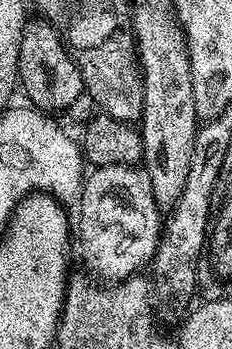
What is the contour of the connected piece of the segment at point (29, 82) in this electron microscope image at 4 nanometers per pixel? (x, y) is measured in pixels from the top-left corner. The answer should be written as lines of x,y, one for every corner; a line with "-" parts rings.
45,20
27,21
24,36
20,40
18,81
26,89
29,105
43,112
66,110
78,97
83,97
82,73
74,63
74,57
66,49
58,31

